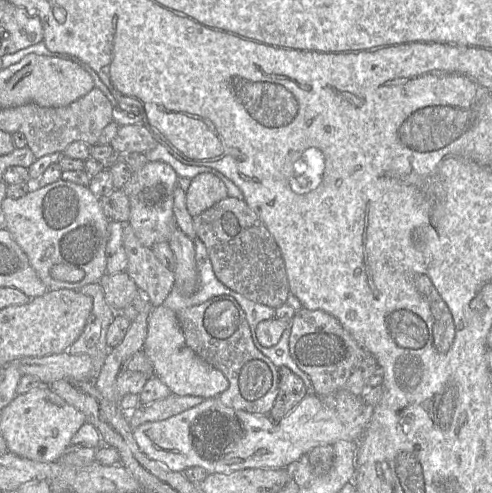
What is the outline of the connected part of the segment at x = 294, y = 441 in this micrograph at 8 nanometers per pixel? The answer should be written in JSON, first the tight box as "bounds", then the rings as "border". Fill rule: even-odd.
{"bounds":[132,393,366,474],"border":[[[308,393],[297,407],[290,412],[288,415],[280,419],[279,421],[274,421],[269,415],[260,415],[249,413],[244,410],[236,410],[223,405],[218,397],[207,398],[202,401],[199,405],[192,407],[182,413],[169,417],[161,421],[146,422],[132,429],[133,437],[139,447],[139,449],[150,459],[155,460],[162,465],[166,466],[169,470],[174,472],[183,472],[185,469],[193,466],[199,466],[204,468],[208,474],[212,473],[223,473],[230,474],[237,470],[247,469],[247,468],[287,468],[290,465],[298,461],[303,455],[307,455],[309,451],[313,448],[321,445],[334,445],[337,441],[346,440],[358,443],[361,439],[366,426],[364,423],[364,413],[361,415],[361,422],[359,424],[342,424],[338,419],[336,414],[325,407],[321,402],[319,396],[314,393]]]}

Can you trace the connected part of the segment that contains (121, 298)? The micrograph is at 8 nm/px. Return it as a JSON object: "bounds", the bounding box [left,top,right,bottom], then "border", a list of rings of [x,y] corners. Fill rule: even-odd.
{"bounds":[99,272,141,312],"border":[[[125,272],[105,273],[99,281],[107,304],[116,312],[121,311],[141,292]]]}

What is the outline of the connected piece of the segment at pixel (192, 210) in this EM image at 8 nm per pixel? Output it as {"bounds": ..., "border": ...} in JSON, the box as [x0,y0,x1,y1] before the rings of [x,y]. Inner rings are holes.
{"bounds":[185,172,228,218],"border":[[[205,172],[195,176],[185,193],[189,214],[194,218],[228,197],[225,184],[214,174]]]}

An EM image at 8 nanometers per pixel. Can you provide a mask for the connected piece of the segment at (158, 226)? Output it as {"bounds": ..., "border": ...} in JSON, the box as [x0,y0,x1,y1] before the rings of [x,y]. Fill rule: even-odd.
{"bounds":[116,161,179,248],"border":[[[150,161],[141,170],[137,172],[133,172],[130,180],[124,185],[122,189],[116,189],[116,190],[123,190],[127,195],[130,202],[130,217],[128,223],[132,226],[134,233],[138,238],[138,240],[140,241],[140,243],[147,248],[152,248],[155,244],[160,242],[169,242],[172,233],[177,228],[175,223],[174,213],[173,213],[173,203],[174,203],[174,191],[178,186],[178,179],[179,176],[176,174],[174,169],[170,165],[161,161],[154,161],[154,162]]]}

